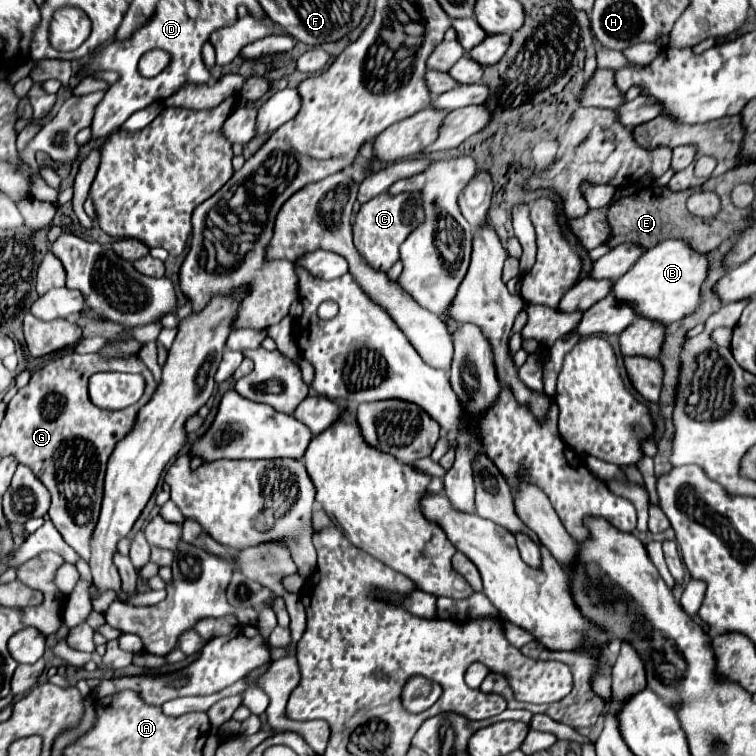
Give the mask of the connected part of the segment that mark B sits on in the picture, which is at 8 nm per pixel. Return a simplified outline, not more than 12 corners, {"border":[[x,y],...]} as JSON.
{"border":[[658,242],[614,282],[640,316],[672,324],[700,306],[708,256]]}

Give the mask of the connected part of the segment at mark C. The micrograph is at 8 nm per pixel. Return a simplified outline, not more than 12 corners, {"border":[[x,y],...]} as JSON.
{"border":[[382,192],[360,206],[354,244],[372,268],[398,262],[424,222],[420,192]]}

